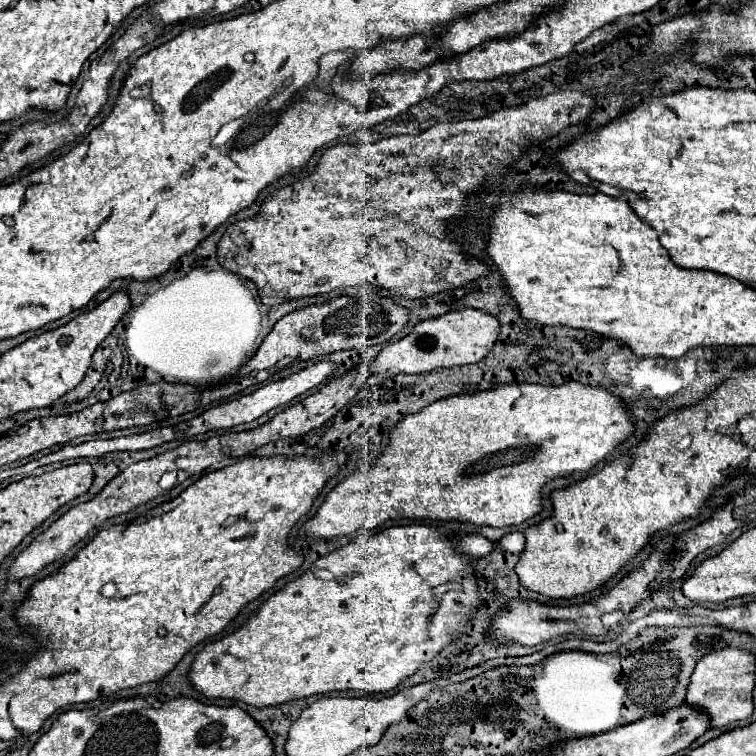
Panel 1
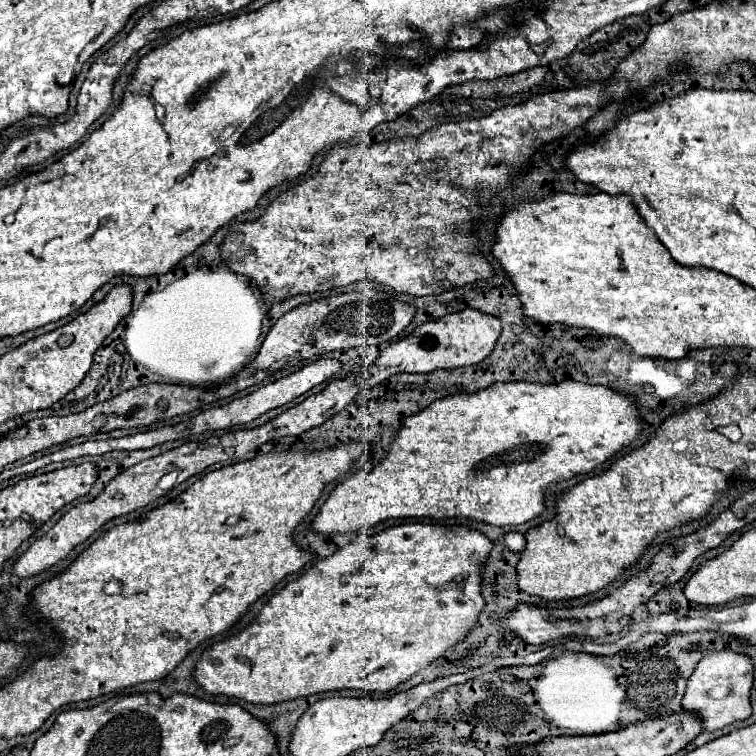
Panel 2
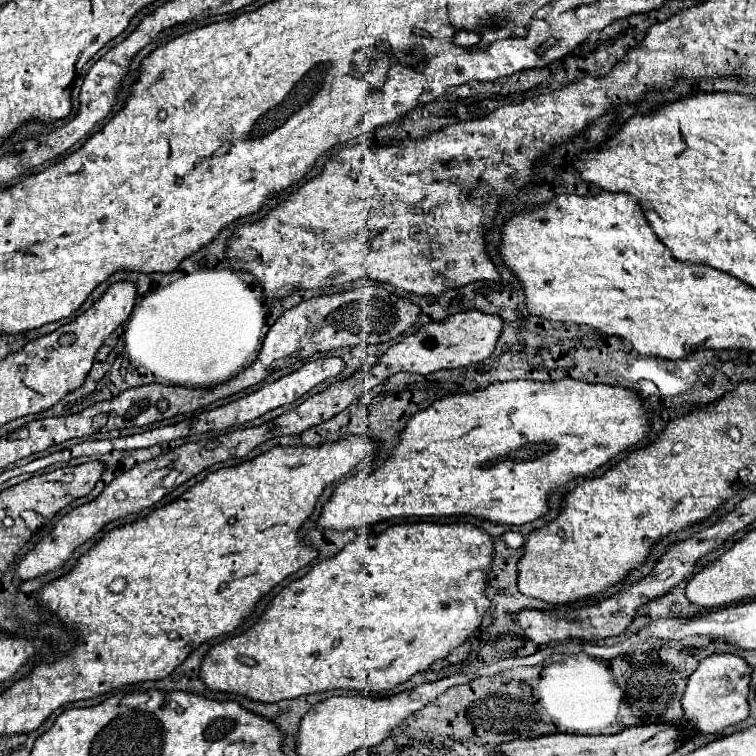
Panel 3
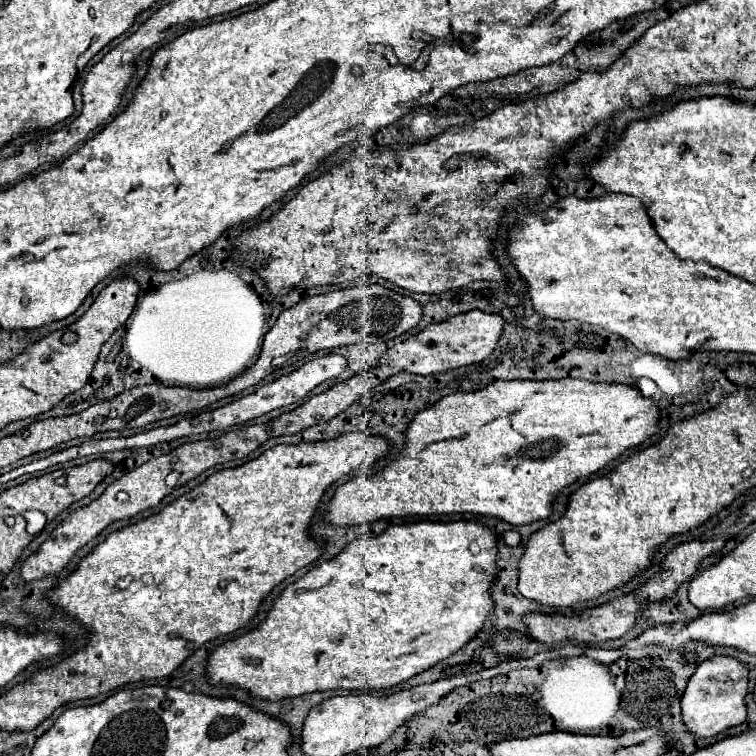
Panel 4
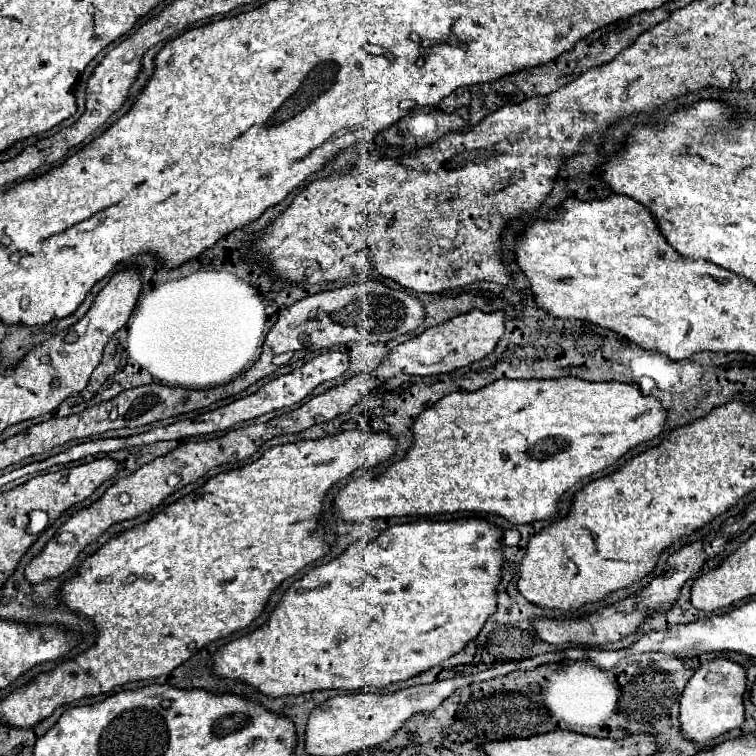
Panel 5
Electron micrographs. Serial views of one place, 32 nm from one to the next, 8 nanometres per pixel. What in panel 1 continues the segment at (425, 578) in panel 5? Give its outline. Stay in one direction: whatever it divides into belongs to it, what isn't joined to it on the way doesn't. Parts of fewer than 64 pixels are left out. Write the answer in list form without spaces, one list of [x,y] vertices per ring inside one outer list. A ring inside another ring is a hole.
[[[418,524],[384,528],[384,530],[380,530],[378,534],[372,534],[372,536],[360,534],[350,544],[342,546],[340,550],[334,550],[334,552],[330,552],[326,556],[320,556],[302,576],[298,576],[296,580],[292,580],[284,588],[280,588],[276,594],[272,594],[258,608],[258,612],[252,614],[248,618],[248,622],[244,626],[240,626],[236,632],[206,644],[204,650],[194,658],[194,662],[192,662],[190,670],[188,670],[188,680],[206,698],[240,700],[244,704],[252,704],[252,706],[258,706],[258,708],[278,706],[278,704],[284,704],[284,702],[290,702],[290,700],[308,698],[312,694],[328,694],[328,692],[342,692],[342,690],[364,690],[368,694],[388,692],[388,690],[396,688],[402,680],[412,676],[420,668],[420,664],[432,660],[438,652],[442,652],[442,648],[446,644],[450,644],[454,638],[458,638],[462,628],[472,620],[472,614],[478,608],[480,598],[478,598],[476,578],[472,576],[472,566],[466,562],[466,558],[482,558],[482,556],[488,554],[488,552],[484,552],[480,556],[470,554],[470,546],[472,544],[478,546],[480,538],[484,538],[484,536],[468,534],[468,536],[462,536],[460,542],[452,542],[446,536],[442,536],[436,528],[418,526]]]

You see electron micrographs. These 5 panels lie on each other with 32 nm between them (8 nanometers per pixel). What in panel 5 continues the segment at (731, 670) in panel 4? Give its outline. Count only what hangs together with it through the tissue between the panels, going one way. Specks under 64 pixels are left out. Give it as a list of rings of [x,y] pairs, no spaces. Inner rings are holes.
[[[714,658],[702,664],[694,676],[688,680],[684,694],[680,698],[680,724],[686,738],[696,744],[706,744],[720,734],[742,726],[744,722],[744,704],[742,698],[746,694],[746,668],[726,660]]]

